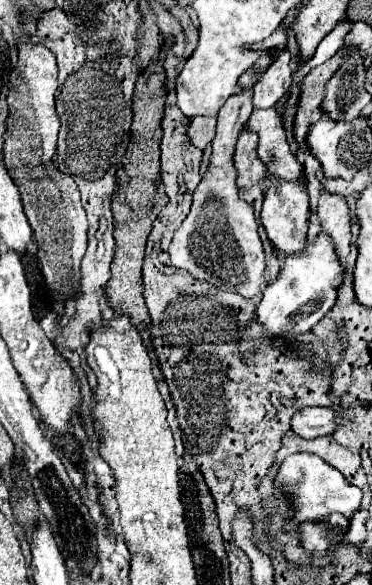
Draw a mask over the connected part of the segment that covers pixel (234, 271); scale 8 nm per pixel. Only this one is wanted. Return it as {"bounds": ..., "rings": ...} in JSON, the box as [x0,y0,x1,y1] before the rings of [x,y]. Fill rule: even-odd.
{"bounds":[170,49,278,299],"rings":[[[270,49],[264,53],[240,79],[238,85],[242,87],[240,93],[232,95],[224,107],[218,113],[218,127],[216,137],[212,141],[212,157],[206,175],[202,177],[200,185],[194,191],[194,203],[176,231],[172,243],[170,243],[170,261],[178,269],[190,271],[194,277],[208,281],[216,285],[222,291],[238,293],[244,299],[252,299],[258,295],[260,285],[264,283],[264,249],[262,241],[258,237],[258,223],[254,219],[252,205],[248,205],[244,199],[240,199],[238,187],[236,187],[236,169],[234,169],[234,145],[238,141],[240,131],[244,129],[254,105],[252,105],[252,93],[258,79],[264,75],[264,71],[276,61],[278,49]]]}

